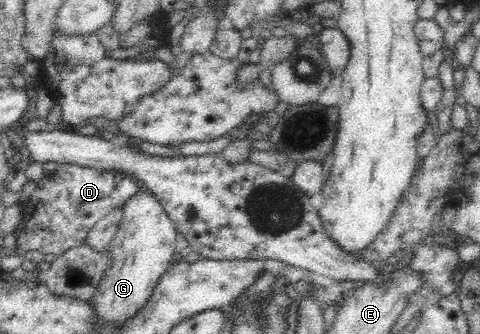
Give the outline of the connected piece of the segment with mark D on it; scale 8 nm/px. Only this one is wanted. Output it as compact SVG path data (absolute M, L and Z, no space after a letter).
M64 165L37 183L37 188L25 202L22 219L16 233L17 245L25 251L35 249L42 254L62 254L66 249L85 242L91 228L114 207L123 207L140 189L140 183L121 171L104 171Z

